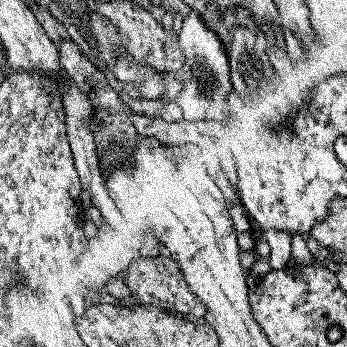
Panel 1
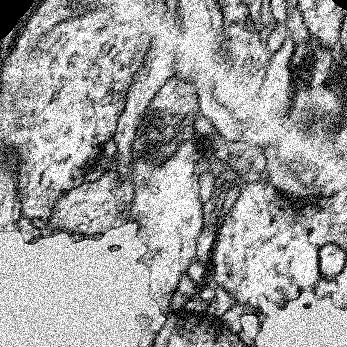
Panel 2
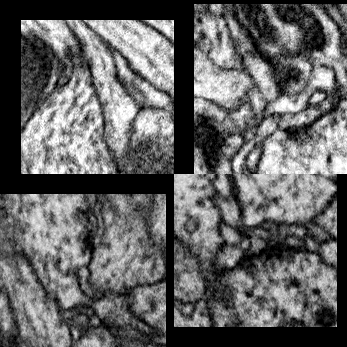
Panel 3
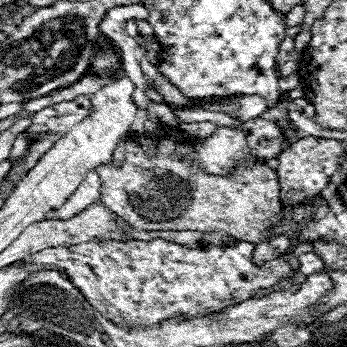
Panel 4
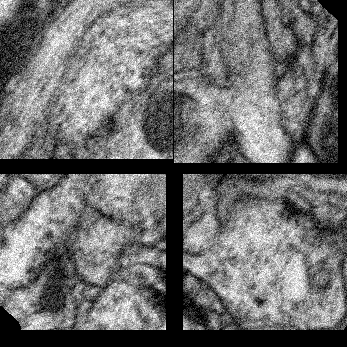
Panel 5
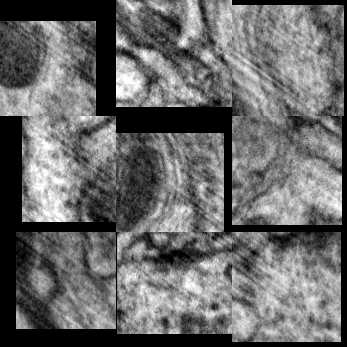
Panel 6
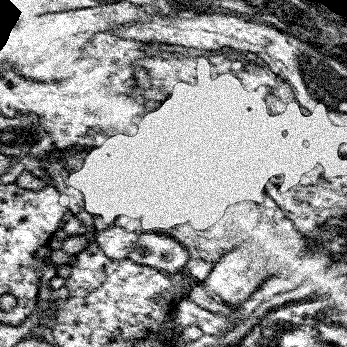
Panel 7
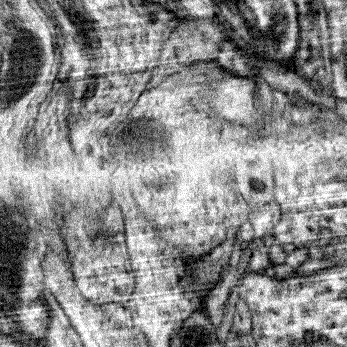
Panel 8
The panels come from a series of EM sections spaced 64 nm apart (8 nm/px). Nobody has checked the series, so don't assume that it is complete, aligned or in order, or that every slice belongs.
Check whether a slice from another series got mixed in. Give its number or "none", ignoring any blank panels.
none

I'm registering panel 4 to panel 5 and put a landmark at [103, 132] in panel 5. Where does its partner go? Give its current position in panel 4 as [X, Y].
[216, 238]

